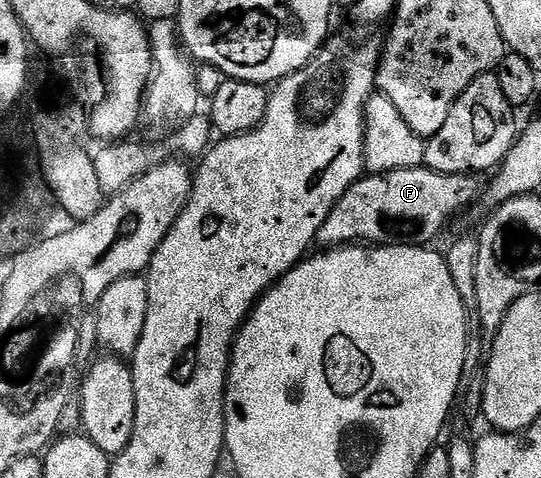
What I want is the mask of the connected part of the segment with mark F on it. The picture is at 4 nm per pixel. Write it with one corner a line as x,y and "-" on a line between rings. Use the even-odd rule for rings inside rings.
427,167
365,175
338,199
334,211
326,215
316,241
324,247
357,243
427,246
447,227
451,217
478,201
482,185
476,181
479,180
472,175
446,175

